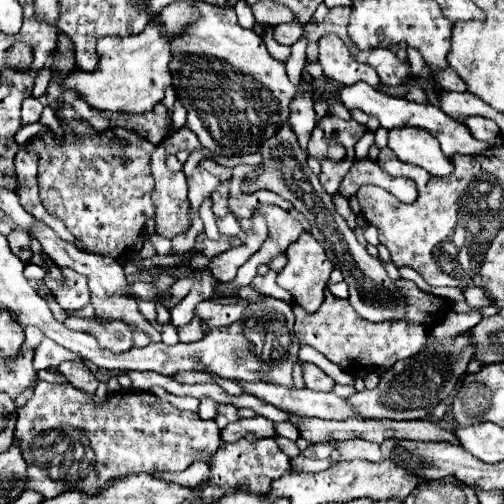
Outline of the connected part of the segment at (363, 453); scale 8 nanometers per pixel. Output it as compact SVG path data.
M350 439L350 441L336 441L334 449L340 451L342 459L368 459L368 461L380 461L380 449L376 443L364 441L364 439Z

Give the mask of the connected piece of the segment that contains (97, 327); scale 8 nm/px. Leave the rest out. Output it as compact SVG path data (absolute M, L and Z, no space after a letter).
M68 317L66 321L70 321L70 329L92 333L98 345L112 353L124 353L132 347L132 327L124 321L96 321L82 317Z

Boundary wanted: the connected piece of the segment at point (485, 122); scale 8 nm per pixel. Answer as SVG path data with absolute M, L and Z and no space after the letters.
M466 117L466 125L472 131L472 135L482 139L482 141L486 141L486 139L490 141L500 133L498 125L490 119L484 119L484 117Z

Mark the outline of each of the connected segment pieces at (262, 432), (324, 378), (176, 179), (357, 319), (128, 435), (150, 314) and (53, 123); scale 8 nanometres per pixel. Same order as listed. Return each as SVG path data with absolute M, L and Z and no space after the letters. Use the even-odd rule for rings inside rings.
M252 417L252 419L238 419L234 423L228 423L222 429L222 441L238 441L246 437L248 441L256 441L262 437L276 437L276 427L274 421L266 419L266 417Z
M302 363L302 371L304 371L304 383L308 389L312 391L332 391L334 381L316 365L312 363Z
M162 145L152 155L152 177L156 181L152 201L156 205L156 233L172 239L190 229L188 191L184 173L172 173L166 167L166 151Z
M398 279L394 283L406 299L406 317L404 321L382 321L370 323L360 317L348 299L334 297L328 289L324 293L324 303L316 313L306 313L300 305L294 305L294 333L300 345L310 345L318 349L332 363L340 365L346 371L352 371L354 365L362 367L384 367L390 369L396 361L416 355L424 343L426 333L452 311L452 303L446 297L424 293L416 283Z
M38 381L32 399L18 409L14 437L20 441L22 455L28 461L26 489L42 493L44 499L52 499L72 489L96 493L110 479L140 471L184 471L188 465L214 455L220 445L220 429L216 421L204 421L198 413L180 411L150 391L120 391L108 395L104 403L96 403L96 395L88 395L70 383L56 385L46 381Z
M138 301L138 308L146 319L152 323L160 333L162 332L163 325L157 321L156 305L153 302Z
M45 106L42 111L42 117L40 119L40 123L50 127L55 135L57 136L59 141L62 141L64 138L63 130L60 126L60 122L54 114L53 110L50 107Z

